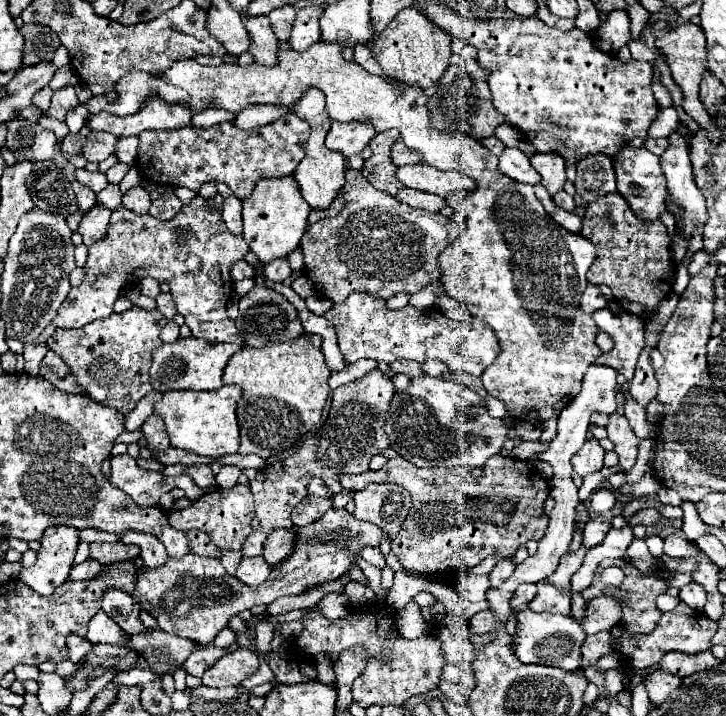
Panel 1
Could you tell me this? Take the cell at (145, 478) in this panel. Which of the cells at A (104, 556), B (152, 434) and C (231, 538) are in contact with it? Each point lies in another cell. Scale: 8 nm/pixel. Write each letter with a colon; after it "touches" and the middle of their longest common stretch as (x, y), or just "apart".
A: apart
B: apart
C: touches (198, 497)

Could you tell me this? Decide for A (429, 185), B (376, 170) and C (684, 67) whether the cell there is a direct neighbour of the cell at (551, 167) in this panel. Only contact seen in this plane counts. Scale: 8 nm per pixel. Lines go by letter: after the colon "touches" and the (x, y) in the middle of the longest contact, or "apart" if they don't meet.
A: apart
B: apart
C: apart

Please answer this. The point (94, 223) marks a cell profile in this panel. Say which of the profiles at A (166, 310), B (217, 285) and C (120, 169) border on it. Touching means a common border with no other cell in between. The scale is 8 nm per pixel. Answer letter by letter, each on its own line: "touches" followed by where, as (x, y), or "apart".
A: apart
B: touches (105, 231)
C: apart

